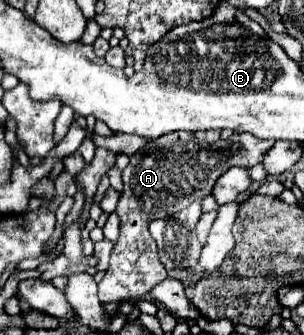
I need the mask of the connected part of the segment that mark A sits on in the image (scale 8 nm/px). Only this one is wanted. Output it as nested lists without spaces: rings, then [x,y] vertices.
[[[175,131],[165,137],[153,139],[135,155],[123,169],[125,191],[119,199],[117,213],[121,217],[121,233],[113,247],[109,269],[99,283],[101,303],[121,303],[125,299],[145,297],[157,283],[167,277],[163,263],[157,255],[157,245],[149,233],[149,223],[157,217],[177,213],[195,199],[203,199],[213,191],[215,181],[229,171],[229,167],[253,167],[263,161],[275,141],[263,141],[249,133],[233,133],[227,141],[215,143],[195,141],[193,133]]]

